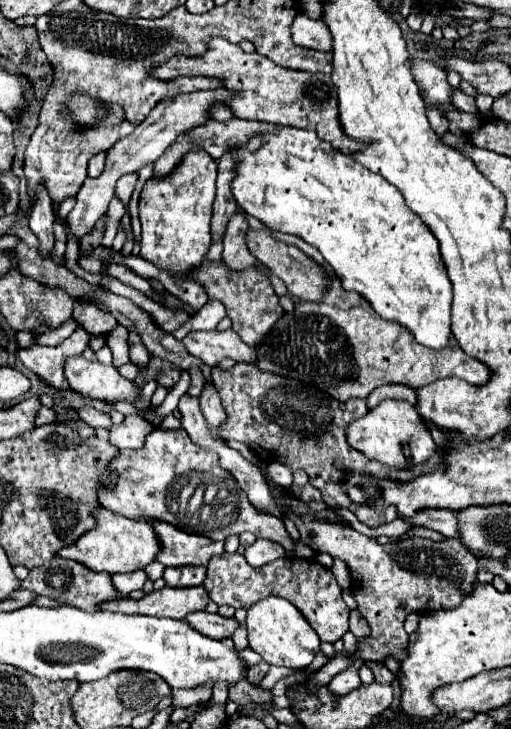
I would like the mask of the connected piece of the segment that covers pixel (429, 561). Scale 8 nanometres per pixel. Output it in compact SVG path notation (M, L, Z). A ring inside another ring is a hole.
M288 513L301 534L301 542L307 544L313 552L327 552L335 558L341 558L351 572L351 592L359 604L359 612L369 622L371 638L359 642L357 652L347 656L341 652L327 666L323 666L315 676L303 682L307 688L317 688L327 684L335 674L343 672L357 658L383 662L387 654L393 654L397 660L405 658L405 646L409 642L409 634L403 630L403 622L411 612L423 610L451 610L461 604L461 600L471 594L477 574L475 556L459 542L459 540L443 540L433 542L427 538L409 538L395 540L385 546L379 546L375 538L355 532L353 528L343 528L327 522L309 522L305 524L301 518Z

